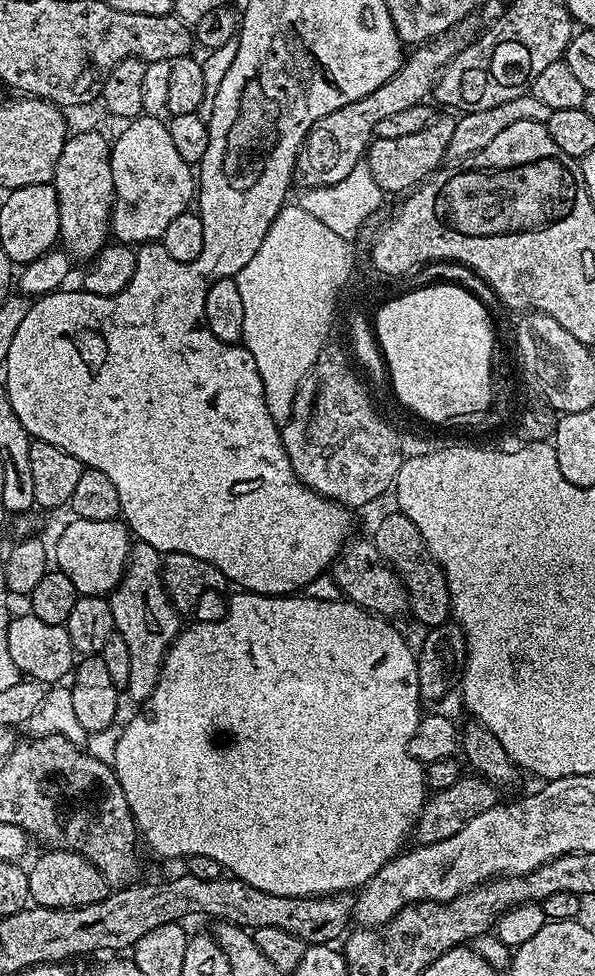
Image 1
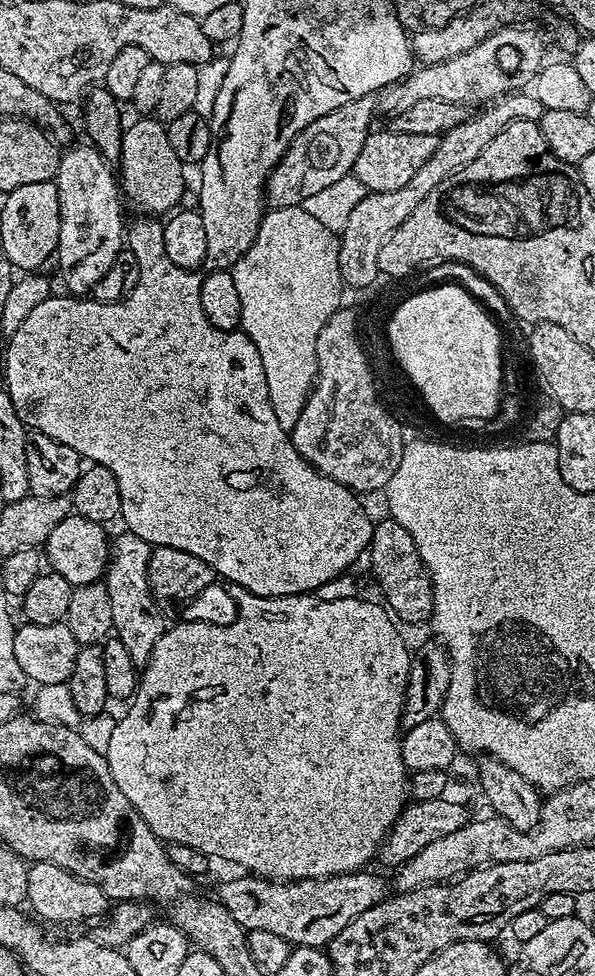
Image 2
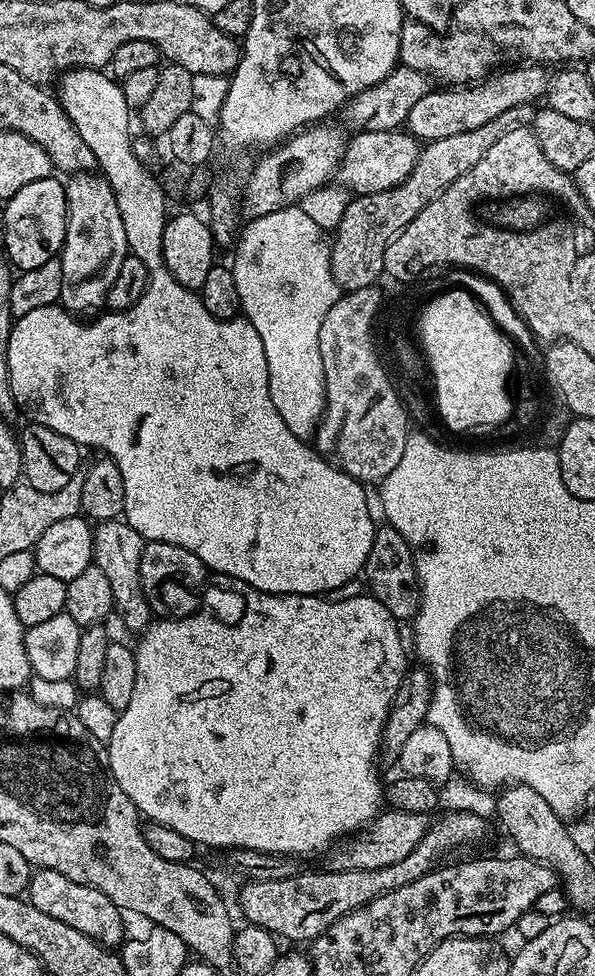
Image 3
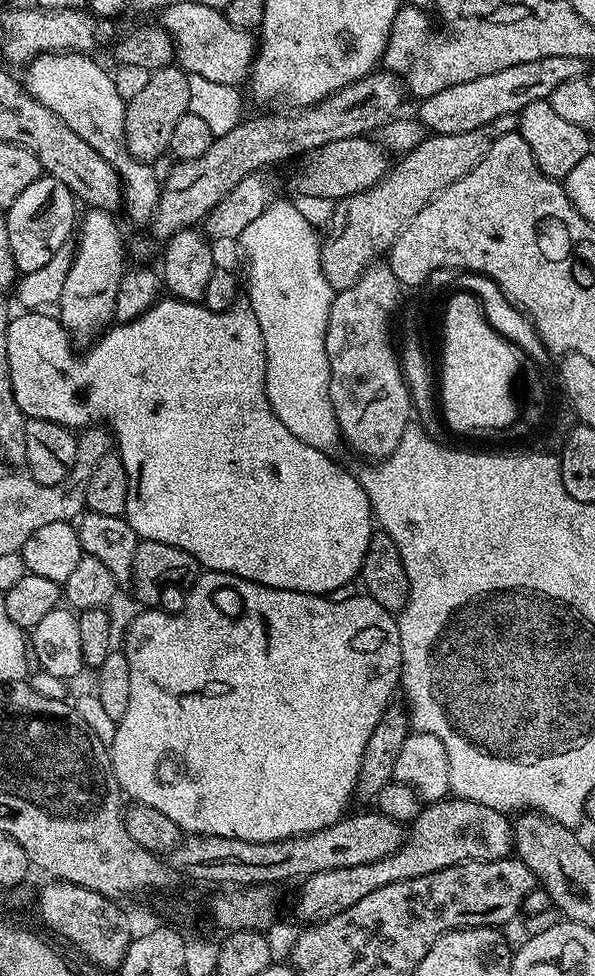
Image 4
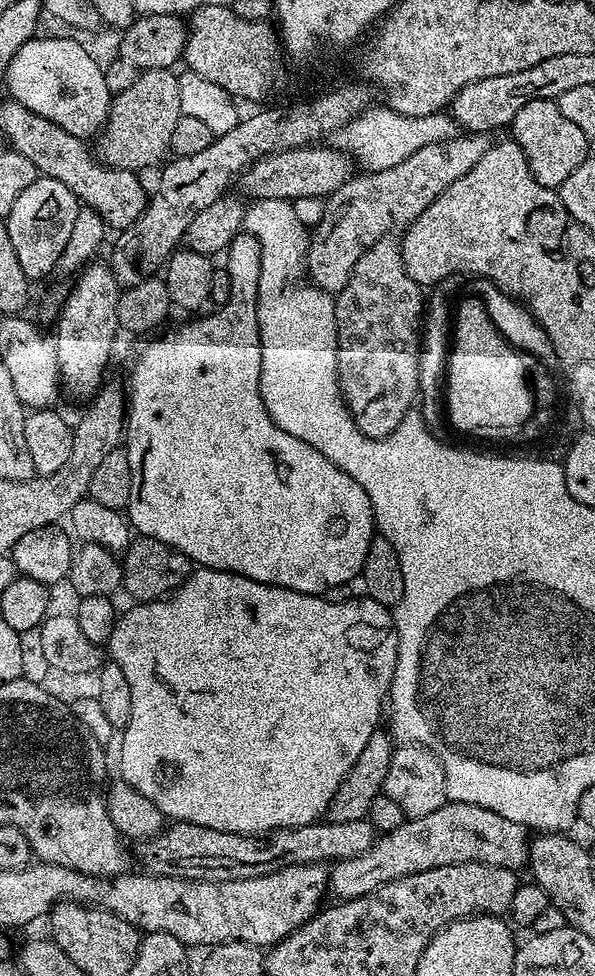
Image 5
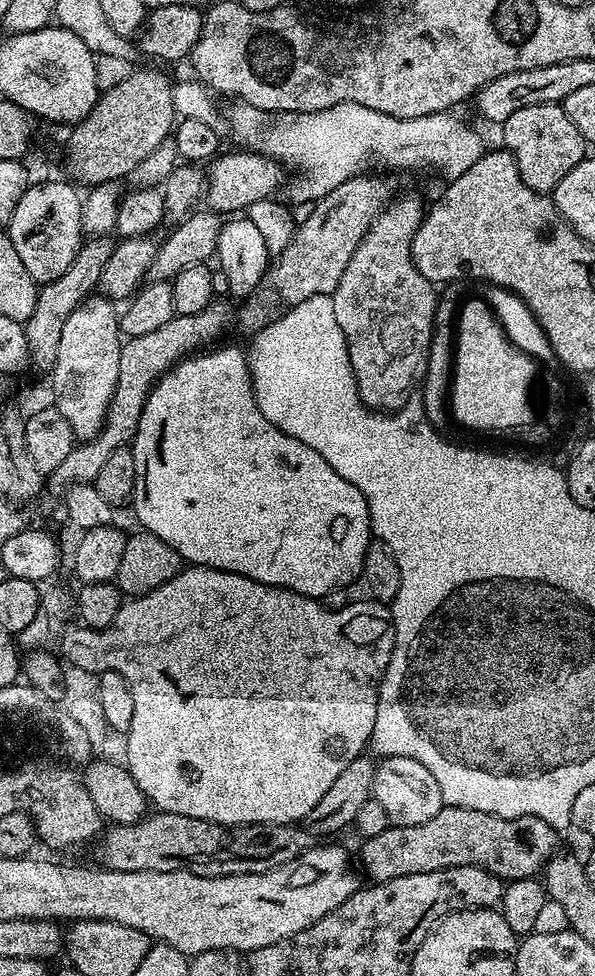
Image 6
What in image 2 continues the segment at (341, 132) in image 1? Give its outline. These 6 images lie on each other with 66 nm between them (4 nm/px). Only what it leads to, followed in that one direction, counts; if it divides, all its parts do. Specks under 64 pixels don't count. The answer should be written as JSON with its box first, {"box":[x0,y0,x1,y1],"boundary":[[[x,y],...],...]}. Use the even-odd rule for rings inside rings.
{"box":[266,95,376,208],"boundary":[[[375,95],[354,98],[354,102],[346,102],[338,110],[330,110],[330,114],[322,114],[310,126],[306,126],[290,142],[286,154],[276,163],[276,169],[268,175],[266,185],[266,200],[272,208],[298,208],[306,202],[306,198],[313,197],[326,186],[331,186],[342,178],[346,178],[355,169],[358,162],[358,154],[362,154],[362,146],[366,146],[368,133],[373,131],[374,124],[372,119],[376,116],[376,99]]]}

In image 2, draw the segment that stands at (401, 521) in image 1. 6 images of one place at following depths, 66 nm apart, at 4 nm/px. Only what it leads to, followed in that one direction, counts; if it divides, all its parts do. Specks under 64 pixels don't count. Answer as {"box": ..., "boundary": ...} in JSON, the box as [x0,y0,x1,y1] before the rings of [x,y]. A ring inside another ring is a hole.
{"box":[371,518,434,624],"boundary":[[[384,518],[381,524],[379,521],[372,530],[371,556],[372,572],[376,575],[376,584],[380,587],[381,594],[384,595],[383,603],[391,609],[395,619],[400,622],[405,620],[408,624],[431,621],[434,590],[426,566],[418,554],[418,546],[414,546],[414,538],[410,538],[406,526],[391,518]]]}

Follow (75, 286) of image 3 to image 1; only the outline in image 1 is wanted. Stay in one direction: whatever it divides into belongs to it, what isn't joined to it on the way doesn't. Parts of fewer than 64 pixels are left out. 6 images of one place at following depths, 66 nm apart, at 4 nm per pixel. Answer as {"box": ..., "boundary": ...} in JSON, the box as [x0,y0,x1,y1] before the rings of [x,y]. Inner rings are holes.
{"box":[54,132,114,261],"boundary":[[[80,132],[69,135],[58,158],[54,187],[58,194],[59,239],[63,247],[77,261],[91,261],[110,240],[114,174],[112,173],[112,150],[109,137],[100,132]]]}

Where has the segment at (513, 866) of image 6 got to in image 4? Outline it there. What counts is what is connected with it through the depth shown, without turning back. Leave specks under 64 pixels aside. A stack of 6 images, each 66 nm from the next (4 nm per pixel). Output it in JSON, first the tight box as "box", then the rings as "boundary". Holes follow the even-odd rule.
{"box":[296,798,513,925],"boundary":[[[445,798],[429,803],[421,807],[407,829],[402,846],[398,846],[394,854],[378,858],[378,862],[366,862],[364,866],[342,866],[307,877],[299,885],[296,916],[301,925],[320,924],[326,918],[334,918],[334,914],[342,914],[342,910],[350,910],[354,902],[366,898],[366,894],[374,894],[374,890],[382,890],[382,886],[422,878],[422,874],[446,870],[446,866],[454,866],[464,860],[486,862],[505,859],[513,851],[512,825],[513,821],[505,813],[473,800]]]}

